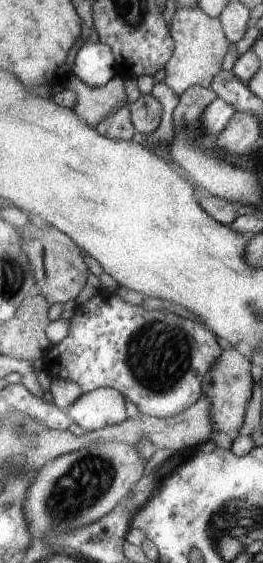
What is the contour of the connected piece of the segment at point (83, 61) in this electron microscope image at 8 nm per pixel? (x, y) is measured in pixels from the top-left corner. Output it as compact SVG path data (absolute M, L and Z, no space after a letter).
M85 42L85 46L75 54L69 74L73 74L75 78L79 78L83 84L91 88L105 86L117 74L111 52L113 50L101 42L97 44Z

